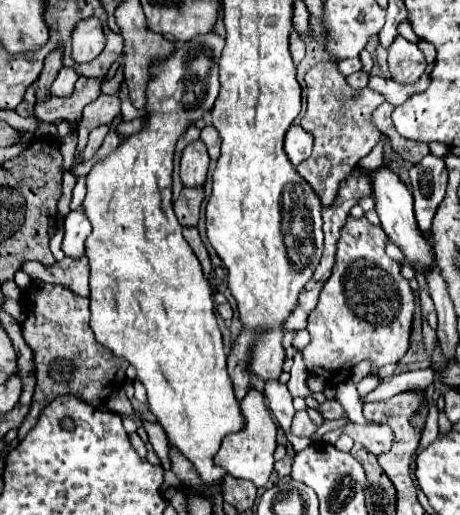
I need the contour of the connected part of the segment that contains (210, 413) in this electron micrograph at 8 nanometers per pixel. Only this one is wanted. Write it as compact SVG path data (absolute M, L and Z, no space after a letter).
M214 31L200 39L206 41L204 47L214 59L206 97L196 109L184 109L180 103L186 89L186 47L178 47L172 55L156 59L150 65L152 75L146 87L146 123L138 133L120 139L120 145L110 155L94 163L86 175L86 197L82 201L82 209L92 223L92 233L86 239L86 257L90 266L89 325L96 335L96 341L108 347L114 355L128 359L128 363L136 367L138 379L148 393L148 409L164 427L170 445L178 447L194 463L194 469L200 473L204 483L210 487L220 487L222 475L226 475L226 471L214 467L212 459L224 435L240 431L244 419L240 413L240 403L234 399L234 387L226 371L228 353L214 315L210 283L202 273L202 265L196 253L182 237L182 225L178 223L172 209L172 159L176 143L182 133L194 125L196 119L204 117L212 109L220 91L216 63L224 49L224 39Z

